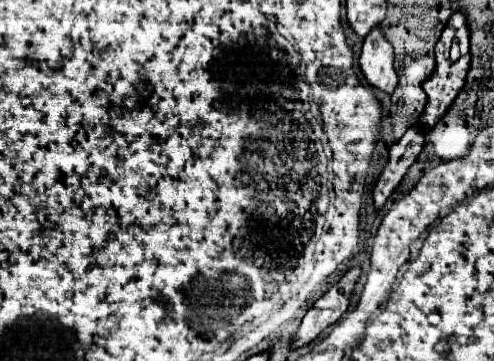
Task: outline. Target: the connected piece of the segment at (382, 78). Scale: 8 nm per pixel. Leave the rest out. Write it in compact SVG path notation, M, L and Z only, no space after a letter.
M374 28L364 38L358 64L370 86L388 94L394 92L398 84L396 70L394 70L394 52L392 52L390 42L382 36L380 28Z

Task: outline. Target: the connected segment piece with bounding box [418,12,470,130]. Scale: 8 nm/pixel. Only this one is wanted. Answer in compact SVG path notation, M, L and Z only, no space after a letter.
M456 12L456 14L452 14L448 26L444 28L444 32L436 44L436 70L424 82L424 90L428 94L428 104L426 104L426 110L422 112L422 118L418 120L418 124L426 126L426 130L430 130L438 124L438 120L446 114L446 110L450 108L450 104L462 90L468 68L470 68L470 30L468 30L466 18L460 12Z

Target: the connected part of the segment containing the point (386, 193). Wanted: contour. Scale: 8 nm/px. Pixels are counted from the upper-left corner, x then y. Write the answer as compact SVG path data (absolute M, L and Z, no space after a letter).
M412 126L410 130L406 130L406 134L390 148L388 162L386 162L386 166L374 186L374 192L372 192L376 212L384 206L384 202L396 190L396 186L404 178L406 170L416 162L422 148L424 148L424 132L420 126Z

